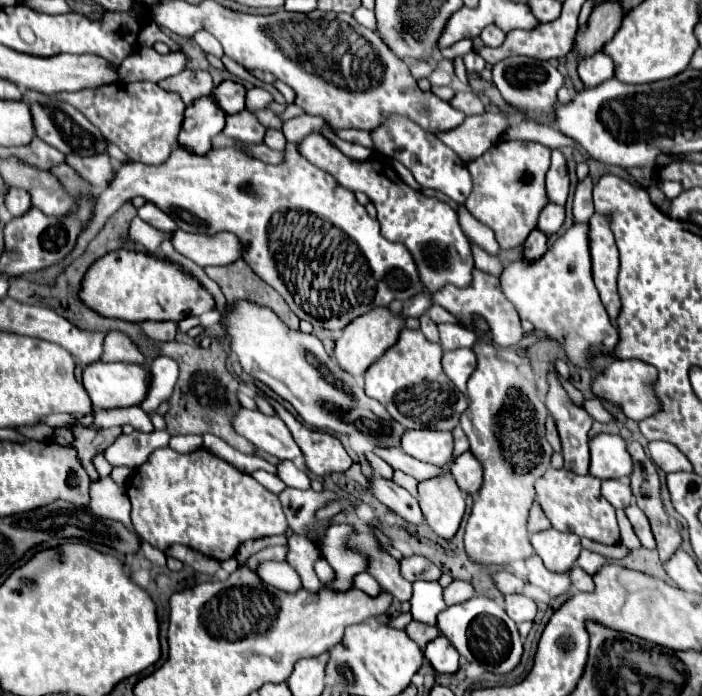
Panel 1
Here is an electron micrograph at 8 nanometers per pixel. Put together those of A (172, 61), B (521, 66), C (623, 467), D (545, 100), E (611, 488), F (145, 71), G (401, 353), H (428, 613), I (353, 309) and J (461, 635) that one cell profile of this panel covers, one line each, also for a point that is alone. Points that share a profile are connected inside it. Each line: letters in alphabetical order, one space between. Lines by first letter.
A F
B D
C
E
G
H
I
J

